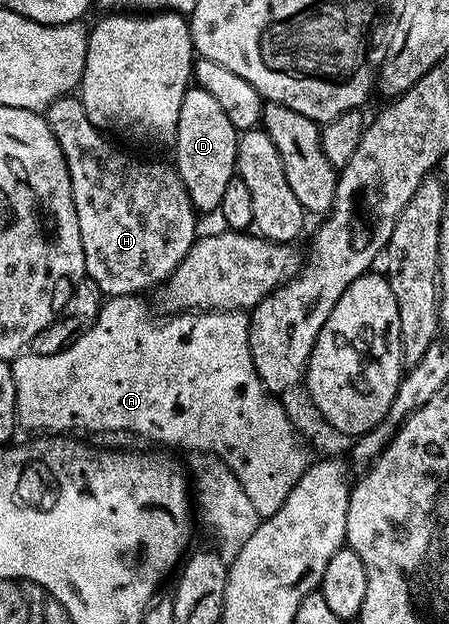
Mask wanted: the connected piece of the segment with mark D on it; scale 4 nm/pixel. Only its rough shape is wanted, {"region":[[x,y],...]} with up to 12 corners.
{"region":[[188,88],[174,168],[192,208],[219,210],[237,129],[214,95]]}

